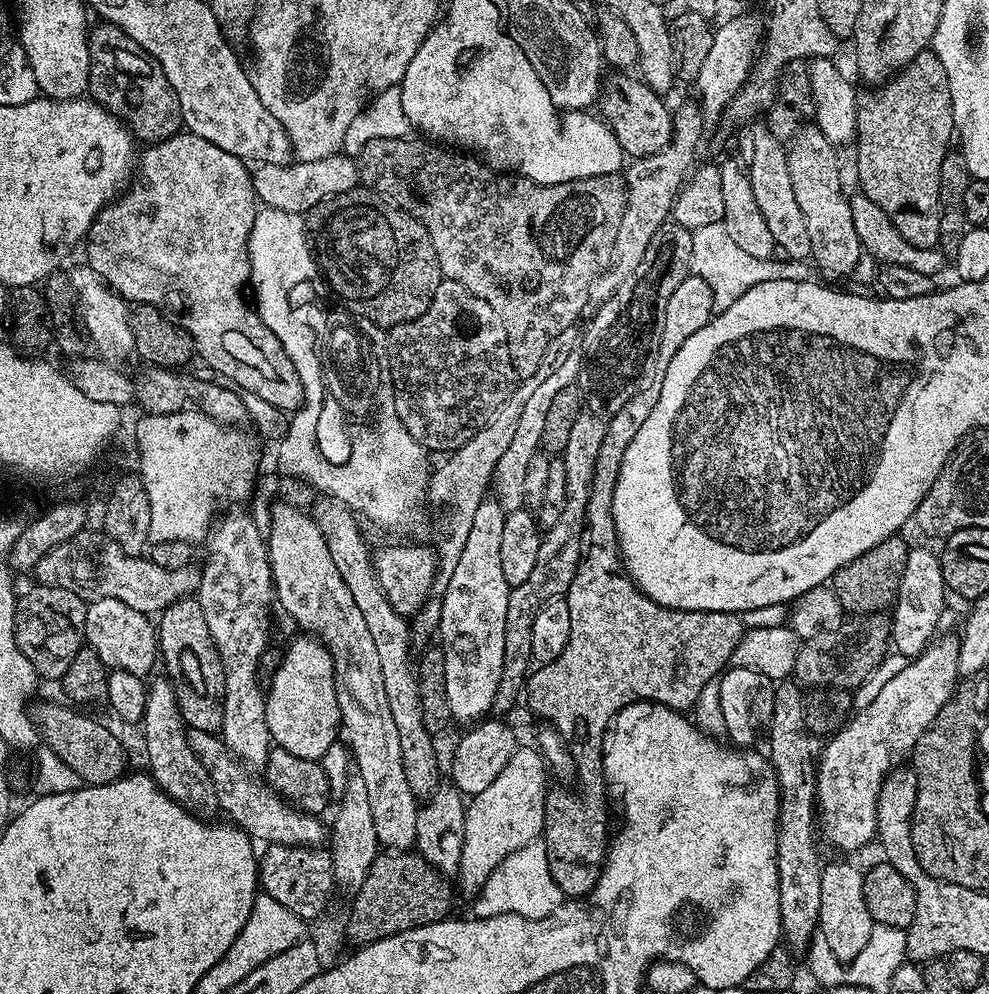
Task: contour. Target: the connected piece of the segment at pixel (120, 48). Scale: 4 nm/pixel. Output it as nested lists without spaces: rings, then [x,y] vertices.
[[[100,22],[88,34],[90,50],[90,74],[87,95],[116,116],[128,128],[137,141],[151,146],[170,138],[184,128],[182,106],[174,86],[162,74],[158,61],[137,49],[136,44],[125,36],[117,25]]]

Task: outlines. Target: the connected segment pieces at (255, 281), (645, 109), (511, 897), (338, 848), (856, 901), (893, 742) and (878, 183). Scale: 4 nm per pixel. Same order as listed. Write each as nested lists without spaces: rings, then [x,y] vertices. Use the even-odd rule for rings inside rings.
[[[261,207],[254,218],[254,226],[248,235],[248,257],[250,258],[251,291],[256,291],[254,307],[262,322],[273,332],[280,326],[280,304],[284,302],[286,286],[296,279],[307,276],[312,264],[309,263],[307,249],[303,241],[303,232],[300,232],[301,213],[287,212]]]
[[[612,74],[609,80],[607,77],[603,81],[598,97],[599,115],[612,129],[618,138],[618,146],[622,146],[624,155],[628,158],[658,154],[658,150],[665,148],[672,137],[673,109],[664,105],[665,97],[661,93],[654,91],[643,79],[633,76]]]
[[[537,838],[508,855],[490,874],[485,886],[473,899],[473,915],[477,919],[484,919],[512,913],[531,920],[541,920],[563,907],[565,900],[564,892],[550,874],[549,855],[546,854],[544,841]]]
[[[358,774],[348,777],[348,785],[338,798],[340,809],[336,812],[336,821],[330,824],[330,855],[332,857],[332,879],[347,894],[362,890],[366,874],[378,855],[378,841],[374,830],[374,814],[370,814],[370,797],[366,795],[366,782]]]
[[[828,864],[822,868],[822,906],[818,925],[819,939],[825,940],[834,957],[847,962],[862,954],[862,946],[870,942],[874,925],[870,910],[866,910],[864,872],[852,864]]]
[[[953,634],[953,636],[942,636],[943,635],[939,638],[933,639],[932,643],[929,644],[919,656],[909,659],[906,670],[901,670],[899,674],[894,674],[894,678],[890,678],[890,682],[886,682],[886,686],[882,686],[878,698],[874,698],[874,702],[870,702],[870,706],[859,709],[859,711],[857,711],[855,715],[853,715],[851,719],[849,719],[847,723],[845,723],[844,726],[827,741],[829,744],[826,745],[825,748],[823,745],[822,751],[819,753],[818,763],[816,766],[816,803],[818,805],[818,824],[821,828],[823,837],[825,834],[829,842],[838,848],[842,848],[848,852],[856,852],[859,848],[864,848],[868,843],[873,843],[873,841],[876,840],[876,811],[878,810],[878,794],[880,793],[881,782],[892,773],[893,768],[901,767],[901,765],[911,757],[912,751],[916,749],[918,738],[922,738],[922,734],[929,726],[931,726],[934,722],[934,718],[938,718],[942,706],[946,706],[946,702],[953,699],[954,692],[952,692],[952,687],[955,686],[956,680],[958,681],[958,677],[960,676],[960,667],[958,666],[960,638],[959,635],[956,634]]]
[[[930,50],[920,52],[905,68],[891,77],[883,86],[877,87],[872,92],[861,91],[856,98],[856,130],[857,135],[854,141],[854,149],[856,148],[856,180],[860,183],[859,191],[866,197],[870,198],[870,202],[874,202],[874,206],[878,206],[885,212],[886,218],[890,218],[890,222],[894,224],[894,230],[898,230],[898,234],[902,234],[902,238],[906,238],[906,242],[910,242],[910,246],[920,246],[922,248],[935,248],[940,242],[940,213],[942,205],[940,203],[940,195],[938,194],[938,174],[942,170],[942,158],[950,151],[951,142],[954,140],[954,125],[952,123],[952,99],[950,98],[950,86],[946,78],[946,70],[942,70],[942,62],[938,62],[938,58]]]

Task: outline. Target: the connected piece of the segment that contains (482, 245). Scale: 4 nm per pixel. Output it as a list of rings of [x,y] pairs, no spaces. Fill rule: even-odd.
[[[378,138],[374,142],[370,142],[360,152],[358,157],[358,167],[360,170],[359,183],[365,188],[369,188],[372,192],[376,192],[382,199],[387,200],[390,204],[395,204],[398,208],[403,208],[404,211],[409,212],[415,220],[422,222],[422,226],[426,226],[426,230],[430,234],[430,238],[434,242],[434,250],[436,251],[436,257],[440,263],[440,275],[443,279],[453,280],[458,282],[462,286],[466,286],[466,290],[470,290],[470,294],[474,294],[478,298],[483,300],[492,300],[492,304],[496,304],[494,314],[498,316],[504,316],[503,324],[508,324],[508,330],[506,334],[512,332],[512,337],[508,339],[508,345],[516,344],[516,348],[520,348],[520,352],[527,352],[528,356],[540,356],[539,339],[543,339],[544,336],[550,336],[552,339],[556,337],[556,328],[560,328],[560,324],[566,324],[569,328],[573,327],[577,323],[580,315],[584,312],[584,307],[589,307],[590,301],[588,295],[592,289],[592,284],[600,276],[601,272],[612,263],[612,251],[614,250],[614,238],[618,238],[618,225],[622,223],[622,214],[626,210],[626,198],[628,197],[628,182],[627,179],[620,172],[614,174],[598,174],[597,176],[591,176],[590,178],[578,178],[577,180],[571,180],[570,182],[558,182],[557,184],[536,184],[532,180],[527,180],[525,176],[518,176],[515,174],[505,174],[497,169],[488,167],[483,160],[471,155],[465,154],[460,150],[449,150],[447,147],[441,146],[436,142],[429,142],[424,138],[416,138],[420,140],[412,140],[413,138]],[[488,272],[504,272],[504,276],[512,276],[512,288],[508,288],[508,300],[504,300],[504,292],[496,292],[496,288],[488,288],[488,280],[492,280],[492,276],[488,276]]]

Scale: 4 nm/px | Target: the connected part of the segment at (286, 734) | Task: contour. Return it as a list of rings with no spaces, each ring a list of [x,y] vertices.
[[[311,634],[297,635],[291,643],[283,649],[284,657],[264,698],[266,726],[275,747],[320,761],[342,732],[332,655]]]

